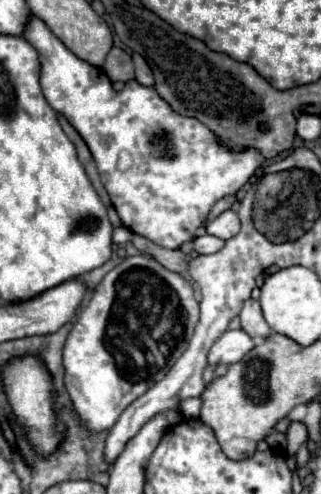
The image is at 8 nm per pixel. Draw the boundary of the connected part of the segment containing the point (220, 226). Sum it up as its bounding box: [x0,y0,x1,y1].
[206,209,240,241]

